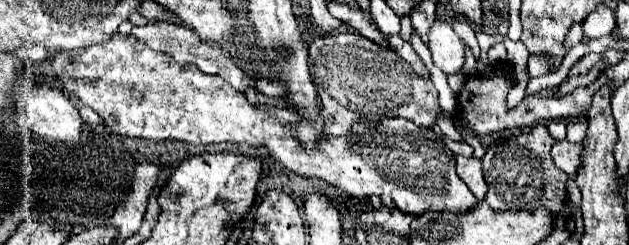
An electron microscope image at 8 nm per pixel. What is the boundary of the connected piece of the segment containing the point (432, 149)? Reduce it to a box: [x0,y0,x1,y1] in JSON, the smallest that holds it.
[53,34,477,216]

